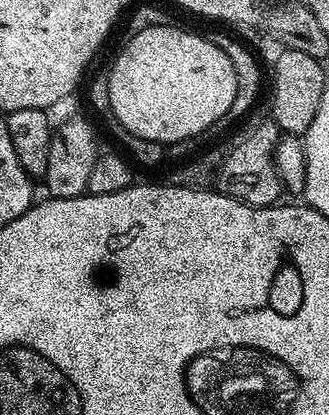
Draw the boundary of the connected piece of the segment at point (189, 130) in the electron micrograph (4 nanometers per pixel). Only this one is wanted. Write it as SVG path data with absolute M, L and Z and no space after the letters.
M171 23L131 33L128 41L120 48L112 69L106 72L108 78L108 101L115 123L130 130L138 138L158 142L162 146L180 144L192 140L212 128L220 119L228 116L230 106L236 97L236 75L230 58L217 46L215 39L207 40L196 32L184 28L172 28Z

